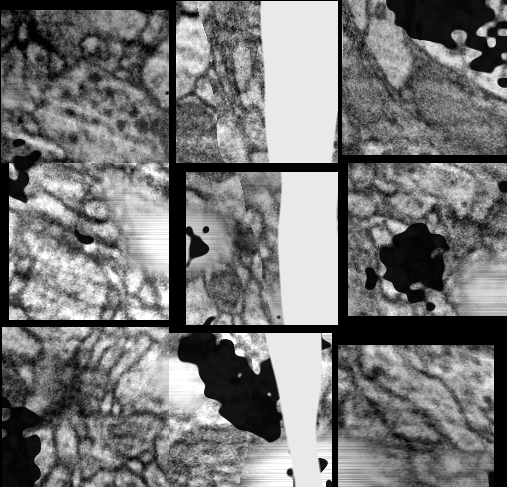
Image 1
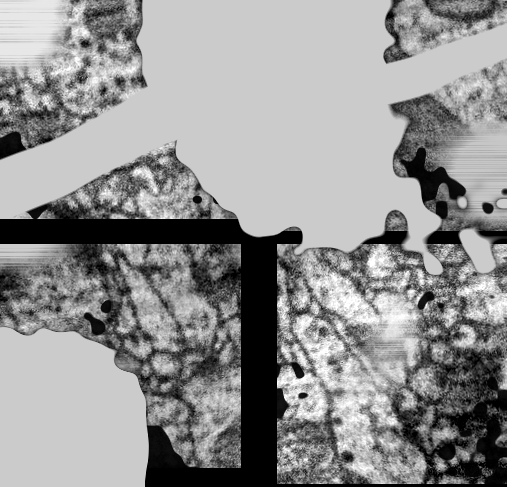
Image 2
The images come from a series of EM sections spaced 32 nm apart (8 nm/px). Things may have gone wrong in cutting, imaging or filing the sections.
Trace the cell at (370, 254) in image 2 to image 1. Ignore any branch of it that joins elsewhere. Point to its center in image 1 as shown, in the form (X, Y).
(413, 205)

